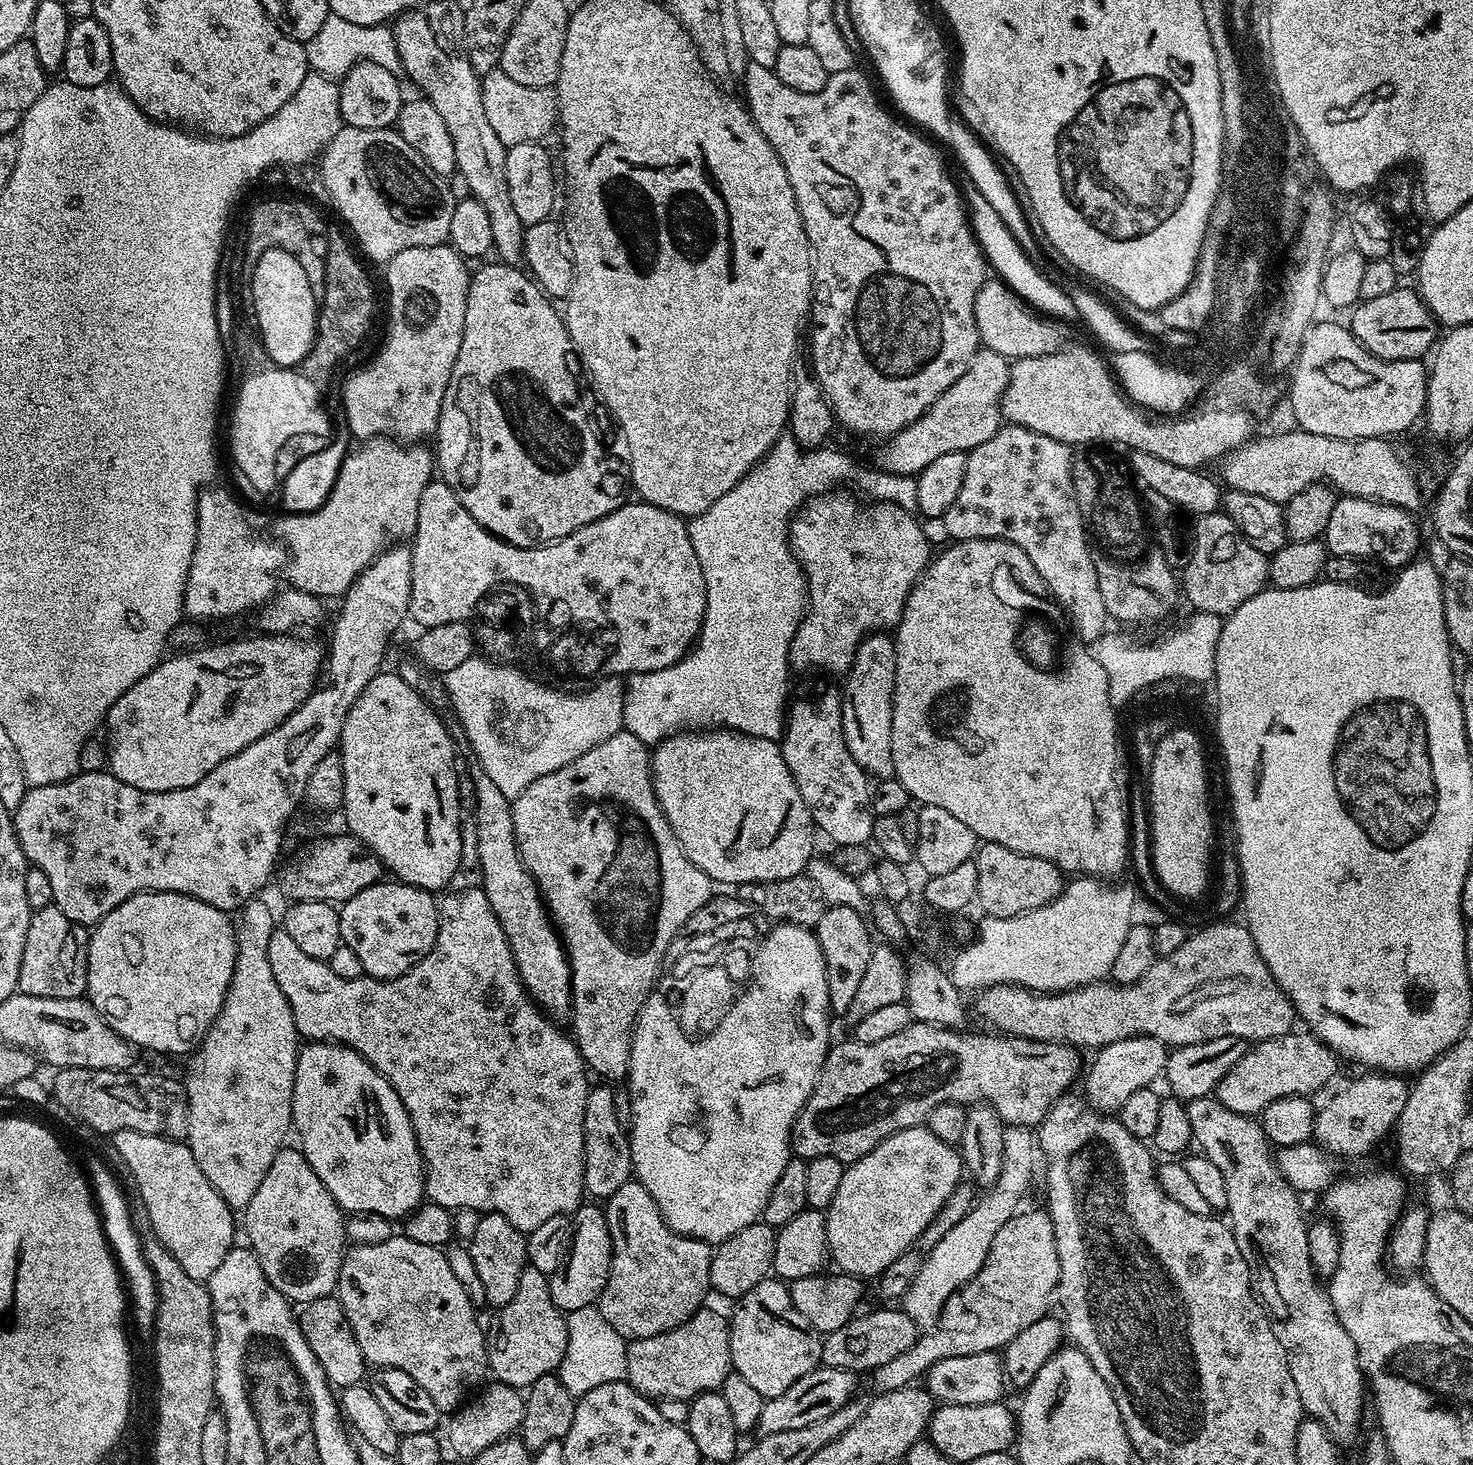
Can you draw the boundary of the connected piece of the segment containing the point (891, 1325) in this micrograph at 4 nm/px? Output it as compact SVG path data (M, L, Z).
M880 1306L877 1312L864 1312L853 1315L844 1326L823 1337L820 1346L820 1359L823 1367L841 1368L857 1374L884 1370L904 1356L916 1344L918 1329L907 1312L896 1306Z

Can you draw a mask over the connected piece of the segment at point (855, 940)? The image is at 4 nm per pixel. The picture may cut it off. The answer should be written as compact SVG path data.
M834 904L825 907L822 918L815 926L816 941L824 955L826 962L826 978L830 990L830 1006L832 1012L838 1014L847 1013L854 993L858 991L858 985L862 982L866 966L870 963L870 954L874 947L873 929L869 921L862 917L861 909Z

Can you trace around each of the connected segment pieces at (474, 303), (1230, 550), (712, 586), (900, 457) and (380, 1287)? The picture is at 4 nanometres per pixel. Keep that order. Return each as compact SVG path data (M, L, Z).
M495 263L484 264L477 272L475 269L468 281L462 346L458 346L458 358L454 362L454 370L450 374L450 382L446 386L446 394L442 398L438 414L438 426L434 433L434 464L438 469L439 479L450 486L450 490L458 498L458 502L466 506L474 522L478 522L487 532L493 532L507 544L519 548L536 548L539 544L552 544L556 540L566 538L566 534L574 534L574 530L590 522L598 522L598 518L623 506L627 497L624 495L630 492L630 469L623 459L615 460L614 457L608 456L603 442L596 437L596 432L592 429L592 420L580 401L580 384L572 373L574 349L572 340L568 337L568 327L564 325L563 315L558 308L556 312L555 306L552 305L555 303L545 296L527 271L521 270L515 264Z
M1217 510L1195 517L1196 533L1192 536L1192 557L1182 572L1182 596L1197 612L1227 618L1242 602L1264 591L1269 583L1268 561L1234 526L1223 511Z
M791 434L780 435L776 439L775 446L734 487L726 490L726 494L722 494L722 498L718 498L718 502L714 502L714 506L710 506L710 510L706 510L688 524L690 542L694 542L694 554L698 554L698 562L702 566L702 578L706 578L706 610L704 611L704 621L700 627L700 635L696 637L695 644L689 648L686 655L678 662L674 662L674 666L666 666L666 670L654 670L653 672L634 672L627 677L624 690L624 709L622 710L623 731L634 734L643 744L649 746L655 746L668 736L676 735L677 732L711 730L713 728L731 728L734 732L745 732L747 736L757 736L767 740L779 741L783 737L786 705L790 700L790 695L788 696L790 642L794 638L801 620L804 619L804 613L808 606L808 581L804 579L804 571L801 570L796 555L788 546L788 525L792 523L793 516L800 511L802 505L812 497L823 496L839 489L844 486L840 484L844 484L856 476L855 462L846 453L828 447L821 446L811 450L803 450L800 443Z
M980 347L974 354L972 365L938 399L919 416L910 426L896 432L883 441L884 453L880 460L883 471L893 472L898 476L920 475L930 462L936 461L941 454L963 452L990 442L996 431L1002 426L1000 403L1004 401L1004 391L1008 385L1009 360L994 350Z
M403 1234L377 1244L349 1247L334 1295L350 1322L350 1330L354 1330L354 1338L358 1338L358 1346L362 1346L365 1361L376 1368L406 1370L430 1394L442 1414L456 1412L485 1383L484 1375L487 1377L490 1372L486 1332L480 1329L477 1309L467 1290L450 1270L443 1247L426 1246L426 1242L414 1242Z

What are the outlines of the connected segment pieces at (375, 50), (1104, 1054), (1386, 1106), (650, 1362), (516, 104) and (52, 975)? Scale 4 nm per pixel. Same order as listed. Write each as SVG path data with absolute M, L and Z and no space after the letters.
M329 14L326 22L322 22L318 34L314 34L314 38L304 44L304 49L309 69L323 76L342 78L355 64L361 64L364 60L378 62L378 66L386 66L386 70L394 73L401 71L398 46L388 24L358 26L354 22L346 22L346 18Z
M1135 1036L1126 1038L1122 1042L1108 1044L1099 1049L1092 1060L1092 1065L1087 1065L1086 1075L1083 1077L1083 1095L1087 1103L1097 1112L1105 1114L1119 1113L1122 1102L1134 1094L1134 1090L1155 1085L1164 1075L1164 1067L1168 1061L1169 1049L1162 1042L1149 1036Z
M1379 1070L1369 1071L1368 1076L1352 1080L1341 1092L1336 1092L1323 1105L1319 1105L1312 1131L1315 1143L1333 1157L1364 1156L1372 1152L1376 1144L1389 1139L1396 1127L1396 1120L1406 1106L1410 1087L1403 1075L1389 1074Z
M701 1306L686 1322L674 1326L674 1330L666 1330L662 1334L654 1334L650 1338L631 1341L626 1354L626 1377L636 1392L642 1393L653 1402L666 1398L691 1402L695 1396L703 1392L715 1392L723 1386L724 1379L732 1372L732 1355L730 1354L729 1321L720 1312L709 1306Z
M494 71L483 76L480 82L482 106L486 106L486 118L498 134L498 139L507 149L519 144L535 144L543 141L544 135L558 124L560 107L556 101L556 89L538 86L521 86L502 71Z
M55 906L47 908L35 909L30 918L30 930L26 930L26 950L22 950L22 970L20 971L20 987L19 991L37 996L38 998L81 998L88 991L88 938L90 932L87 927L78 922L74 922L70 918L66 918L66 914L62 914L62 910L58 910Z

